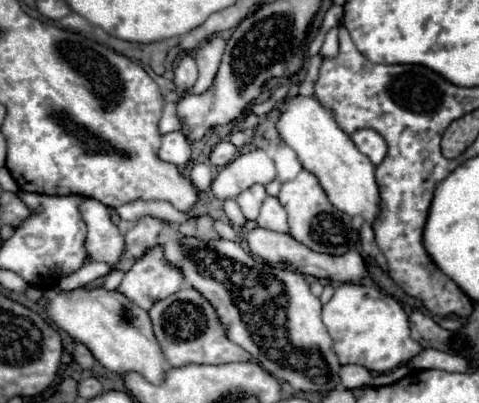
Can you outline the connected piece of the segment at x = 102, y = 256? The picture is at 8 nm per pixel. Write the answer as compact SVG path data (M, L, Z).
M87 199L81 203L81 215L89 227L87 233L87 261L105 261L115 271L123 255L123 235L111 221L107 207L101 201Z

